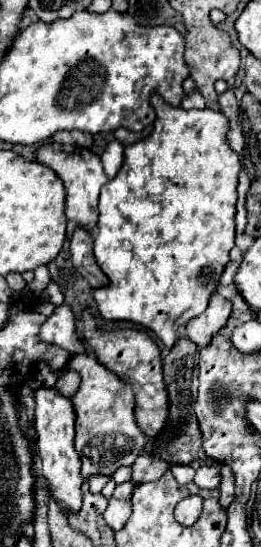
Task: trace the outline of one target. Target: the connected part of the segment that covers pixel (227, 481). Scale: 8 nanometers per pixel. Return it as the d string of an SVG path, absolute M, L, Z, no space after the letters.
M223 465L223 467L219 469L219 475L221 475L221 483L219 483L221 499L219 499L219 503L221 503L223 509L227 509L227 505L233 501L233 487L235 487L235 483L233 483L233 473L231 473L231 469L229 469L227 465Z

